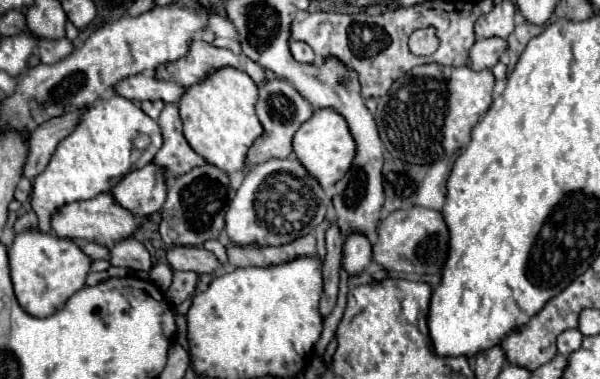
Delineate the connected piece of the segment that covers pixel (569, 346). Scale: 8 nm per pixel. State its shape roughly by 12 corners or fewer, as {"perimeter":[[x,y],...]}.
{"perimeter":[[577,328],[557,336],[559,354],[575,352],[583,334]]}

